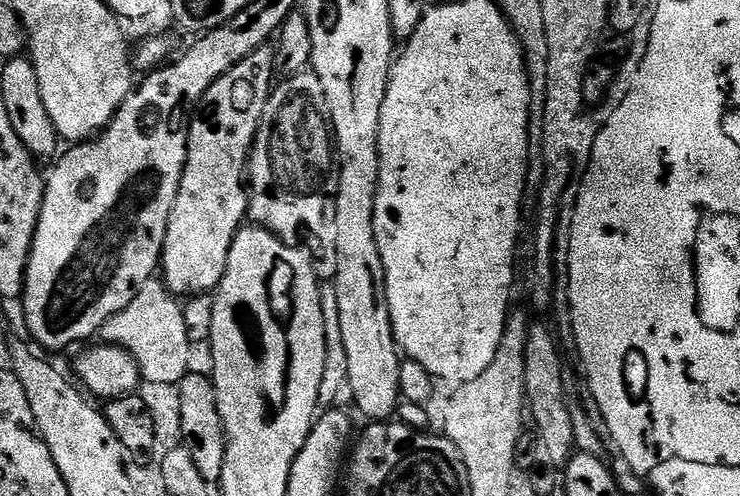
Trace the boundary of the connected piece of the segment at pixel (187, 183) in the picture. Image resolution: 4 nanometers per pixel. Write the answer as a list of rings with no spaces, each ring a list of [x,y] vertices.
[[[271,47],[257,49],[228,73],[218,78],[203,98],[188,131],[188,161],[184,167],[184,178],[180,193],[168,223],[162,257],[162,280],[168,291],[177,298],[200,296],[203,292],[215,293],[226,274],[228,255],[236,233],[240,231],[248,216],[248,188],[246,177],[250,167],[252,149],[256,138],[261,135],[260,123],[268,108],[268,99],[273,99]]]

